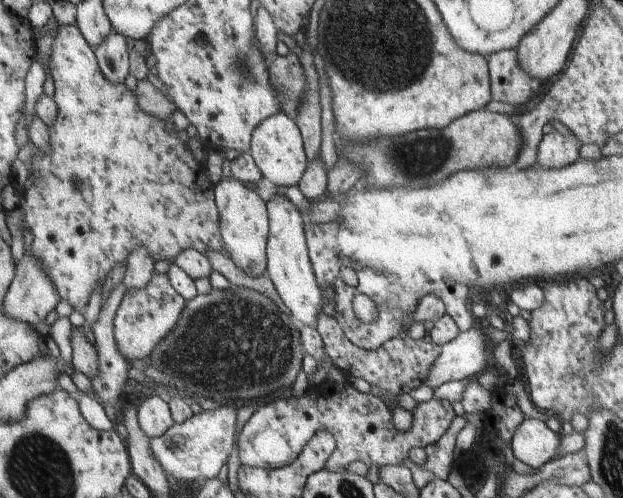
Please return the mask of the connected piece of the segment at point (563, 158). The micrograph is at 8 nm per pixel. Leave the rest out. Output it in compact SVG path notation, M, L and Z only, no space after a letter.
M555 130L541 135L536 146L537 164L543 168L560 169L574 163L578 159L581 144L573 134L570 135L565 138Z

